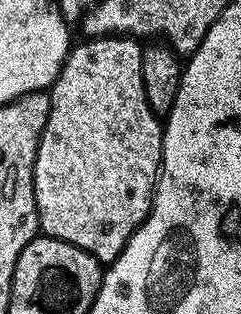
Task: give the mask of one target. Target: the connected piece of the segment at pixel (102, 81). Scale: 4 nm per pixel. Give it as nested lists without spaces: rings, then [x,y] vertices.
[[[100,35],[87,38],[73,48],[66,56],[54,86],[49,88],[50,112],[44,125],[44,133],[40,137],[40,145],[36,149],[36,165],[34,166],[34,196],[38,210],[38,226],[41,234],[50,235],[53,239],[68,241],[96,257],[99,263],[109,265],[115,263],[128,241],[134,236],[136,228],[148,217],[150,205],[154,202],[154,189],[158,186],[158,172],[162,169],[162,133],[164,123],[148,105],[148,97],[144,97],[144,73],[142,72],[143,44],[137,38],[128,35]]]

